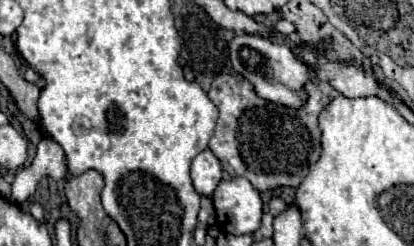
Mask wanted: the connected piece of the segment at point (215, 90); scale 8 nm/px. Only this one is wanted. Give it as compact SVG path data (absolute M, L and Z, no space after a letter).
M220 74L212 80L208 98L218 108L218 126L208 146L220 160L222 170L232 174L222 176L224 180L244 176L260 192L280 186L296 188L302 182L308 168L320 158L322 146L318 114L330 102L330 98L324 96L314 82L308 82L306 90L310 94L308 104L300 110L292 110L256 96L252 84L240 74Z

